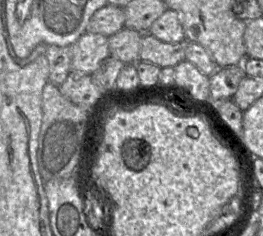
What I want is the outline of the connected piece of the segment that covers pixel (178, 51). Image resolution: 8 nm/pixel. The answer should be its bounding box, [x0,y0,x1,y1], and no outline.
[140,33,194,68]

